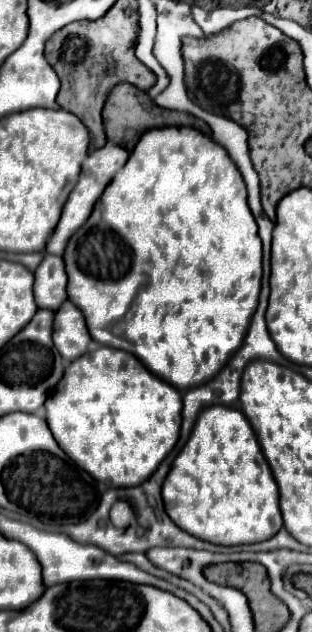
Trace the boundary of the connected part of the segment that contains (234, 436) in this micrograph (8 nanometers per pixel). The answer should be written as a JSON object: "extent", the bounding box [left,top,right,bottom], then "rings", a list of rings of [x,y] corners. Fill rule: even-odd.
{"extent":[163,408,283,546],"rings":[[[205,408],[163,482],[165,512],[191,536],[221,546],[269,540],[283,526],[279,492],[253,428],[235,408]]]}

